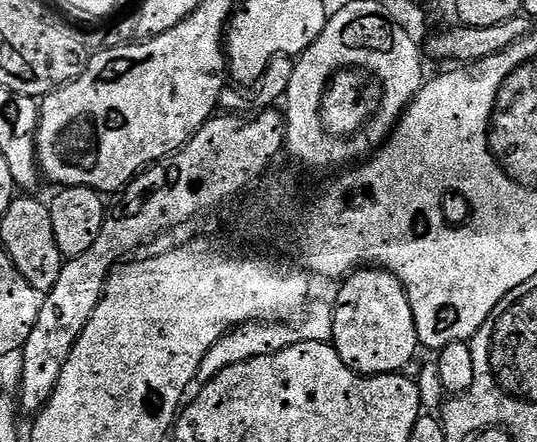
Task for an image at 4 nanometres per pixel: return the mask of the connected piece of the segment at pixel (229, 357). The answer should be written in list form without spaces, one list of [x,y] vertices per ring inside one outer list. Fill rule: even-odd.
[[[314,300],[308,304],[304,313],[294,320],[280,323],[249,323],[238,326],[220,339],[203,359],[199,367],[197,379],[206,383],[214,379],[223,369],[233,364],[241,364],[245,360],[267,356],[271,353],[281,352],[293,344],[303,341],[319,341],[328,343],[332,340],[334,331],[334,306],[329,302]]]

